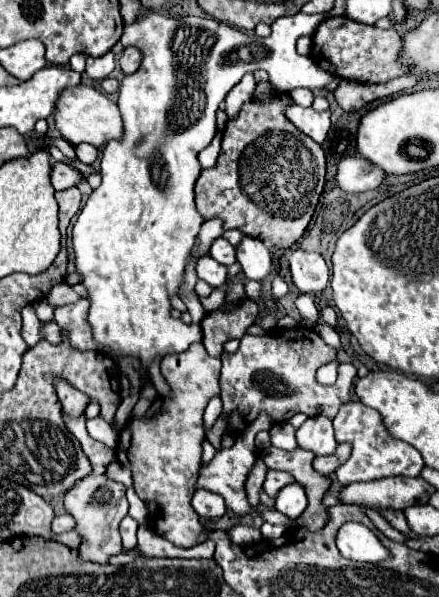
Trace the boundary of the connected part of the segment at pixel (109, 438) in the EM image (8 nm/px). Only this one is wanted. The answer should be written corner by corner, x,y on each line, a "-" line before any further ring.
101,417
89,419
89,421
86,422
86,427
89,435
91,435
95,441
101,441
103,445
107,445
107,447
111,447
111,449
117,447
119,431
115,431
105,419
101,419

